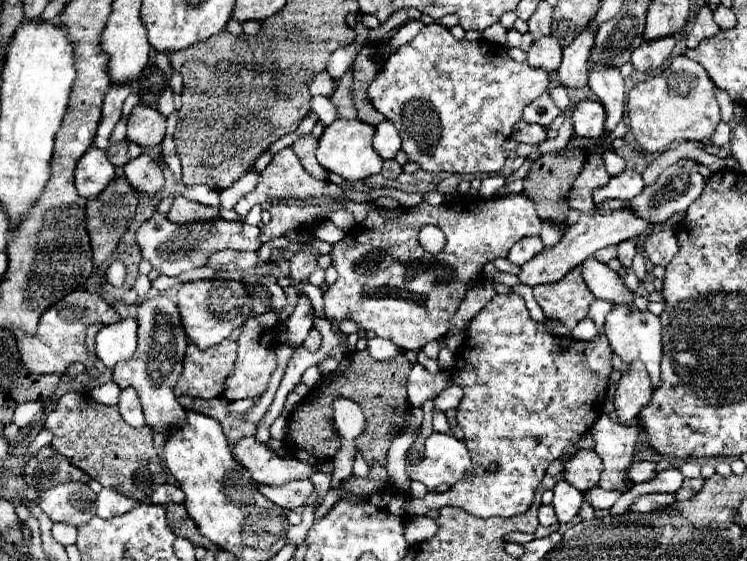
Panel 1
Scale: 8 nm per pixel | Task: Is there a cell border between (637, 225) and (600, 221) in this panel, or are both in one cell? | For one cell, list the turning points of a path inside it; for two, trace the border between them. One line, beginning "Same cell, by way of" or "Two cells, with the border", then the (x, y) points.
Same cell, by way of (619, 219)

